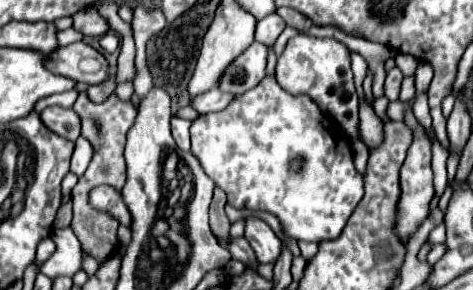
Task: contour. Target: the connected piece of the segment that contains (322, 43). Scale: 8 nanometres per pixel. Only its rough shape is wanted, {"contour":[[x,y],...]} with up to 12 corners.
{"contour":[[292,37],[278,57],[282,89],[310,95],[360,139],[350,49]]}

